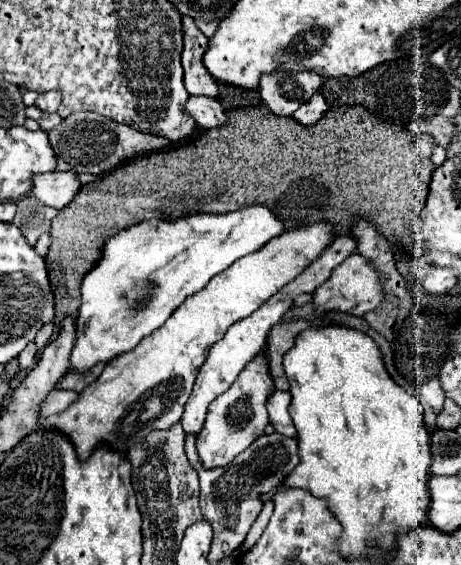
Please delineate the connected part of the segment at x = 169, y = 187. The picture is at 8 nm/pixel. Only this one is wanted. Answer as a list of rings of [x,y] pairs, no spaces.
[[[266,106],[232,110],[228,112],[228,122],[222,128],[206,130],[184,146],[144,154],[122,164],[114,172],[106,174],[98,184],[84,186],[82,192],[58,212],[52,220],[52,246],[46,256],[50,286],[56,300],[54,324],[60,328],[66,316],[78,318],[80,284],[100,260],[104,240],[138,222],[156,218],[160,204],[164,204],[162,214],[166,218],[172,216],[174,220],[188,214],[224,214],[260,204],[274,212],[274,216],[284,224],[284,230],[328,222],[334,228],[334,236],[352,234],[352,218],[364,218],[388,240],[394,254],[406,252],[414,244],[416,230],[416,214],[412,214],[414,210],[410,208],[410,200],[428,194],[434,170],[434,164],[430,162],[432,150],[432,136],[420,136],[403,126],[382,122],[362,106],[330,108],[314,128],[300,128],[294,118],[274,116]]]

